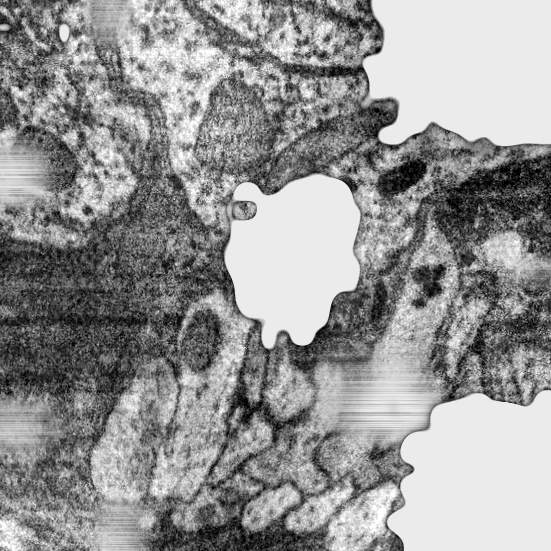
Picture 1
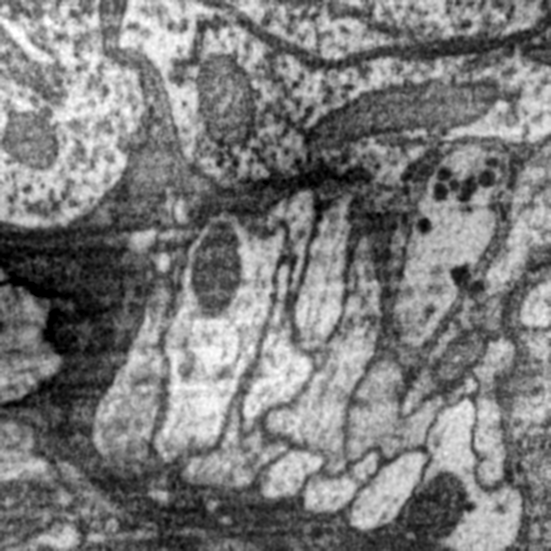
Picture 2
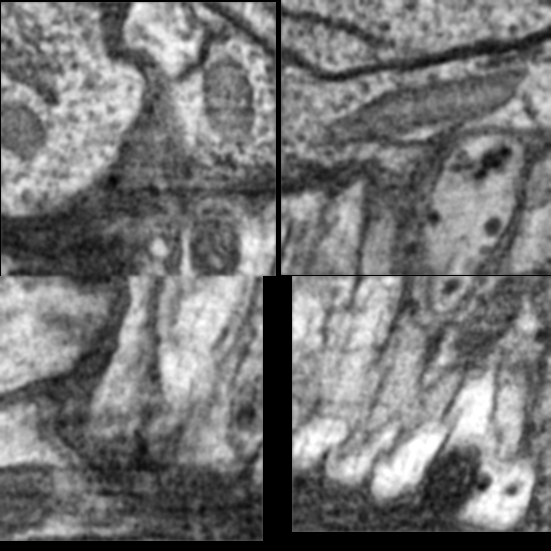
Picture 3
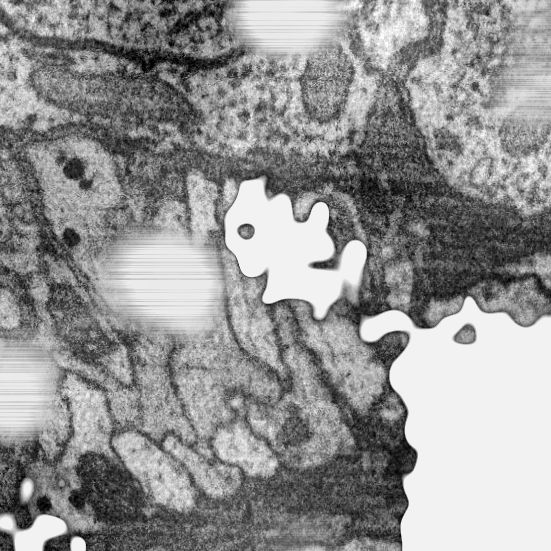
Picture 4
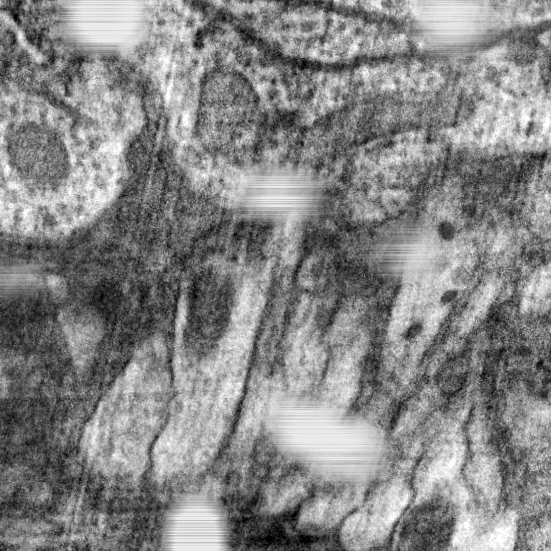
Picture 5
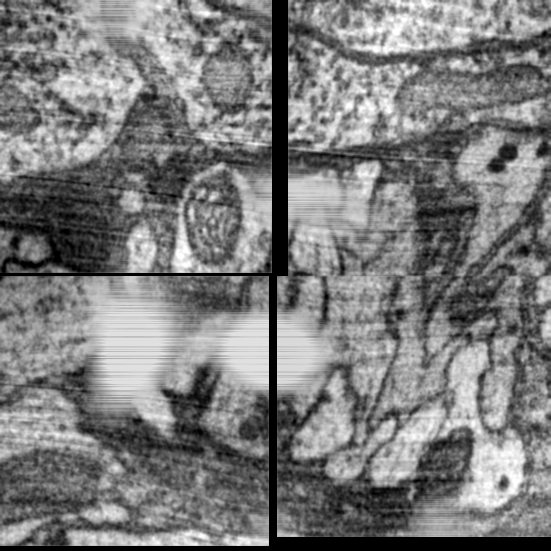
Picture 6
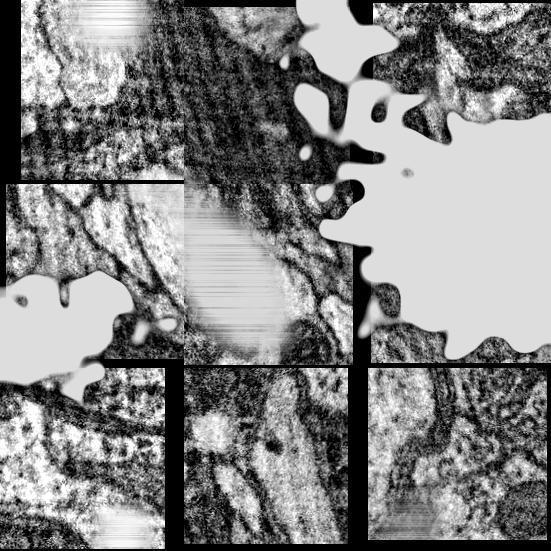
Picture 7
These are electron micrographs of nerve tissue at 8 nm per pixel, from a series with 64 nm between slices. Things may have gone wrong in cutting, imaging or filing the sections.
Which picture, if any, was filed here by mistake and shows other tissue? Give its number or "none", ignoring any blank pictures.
none

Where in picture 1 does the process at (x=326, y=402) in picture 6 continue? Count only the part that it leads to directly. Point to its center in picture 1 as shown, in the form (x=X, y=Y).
(x=262, y=512)

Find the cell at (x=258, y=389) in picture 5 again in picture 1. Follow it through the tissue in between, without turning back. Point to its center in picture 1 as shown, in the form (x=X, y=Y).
(x=250, y=433)

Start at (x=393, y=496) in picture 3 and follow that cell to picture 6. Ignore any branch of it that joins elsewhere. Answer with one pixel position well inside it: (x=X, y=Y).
(x=395, y=463)

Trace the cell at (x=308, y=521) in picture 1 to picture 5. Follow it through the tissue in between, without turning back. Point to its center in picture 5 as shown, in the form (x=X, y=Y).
(x=325, y=511)

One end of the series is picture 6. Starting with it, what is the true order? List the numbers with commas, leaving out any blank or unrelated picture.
6, 4, 3, 2, 5, 7, 1

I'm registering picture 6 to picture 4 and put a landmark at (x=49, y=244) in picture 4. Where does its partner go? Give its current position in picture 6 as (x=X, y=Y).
(x=517, y=233)

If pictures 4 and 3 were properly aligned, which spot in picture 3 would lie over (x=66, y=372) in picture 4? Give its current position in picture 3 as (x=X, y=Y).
(x=506, y=353)

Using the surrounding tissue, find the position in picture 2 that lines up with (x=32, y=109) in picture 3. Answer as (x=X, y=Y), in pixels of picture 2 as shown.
(x=40, y=113)

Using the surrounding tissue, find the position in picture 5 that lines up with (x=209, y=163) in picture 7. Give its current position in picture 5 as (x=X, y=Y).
(x=133, y=340)

